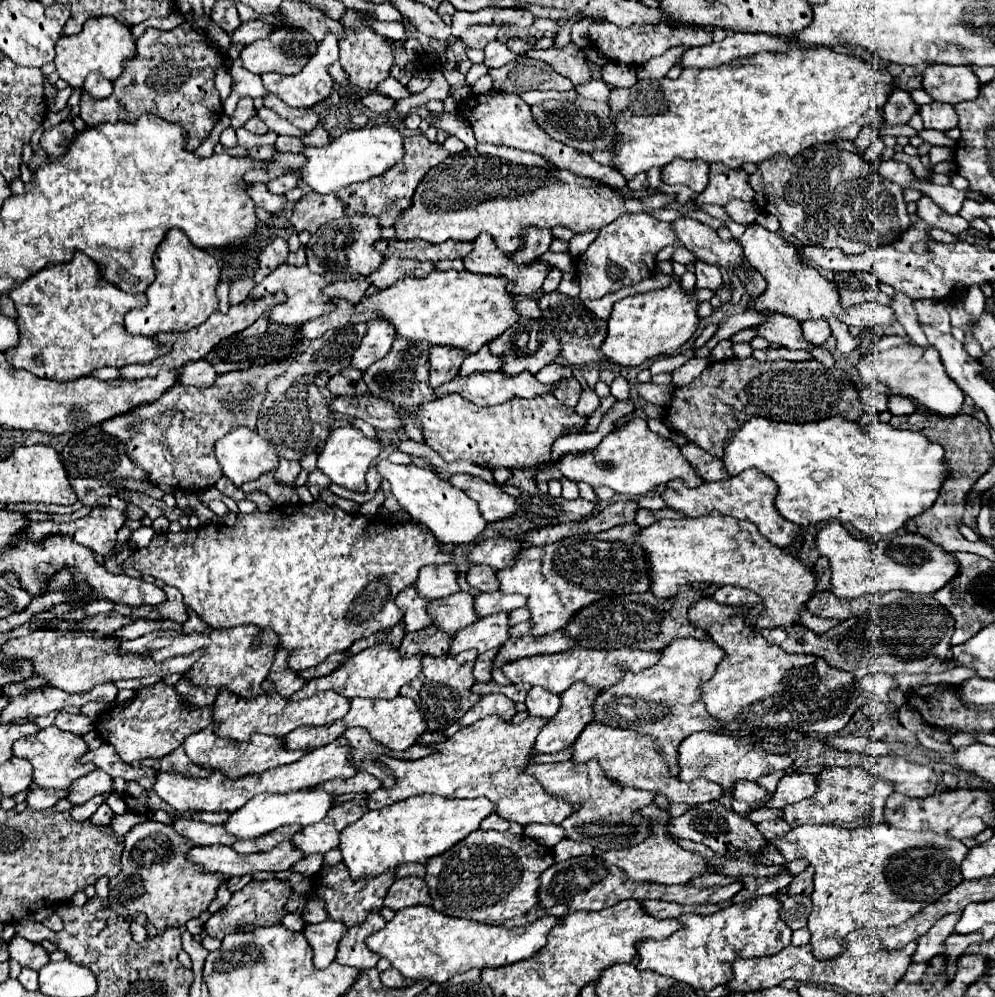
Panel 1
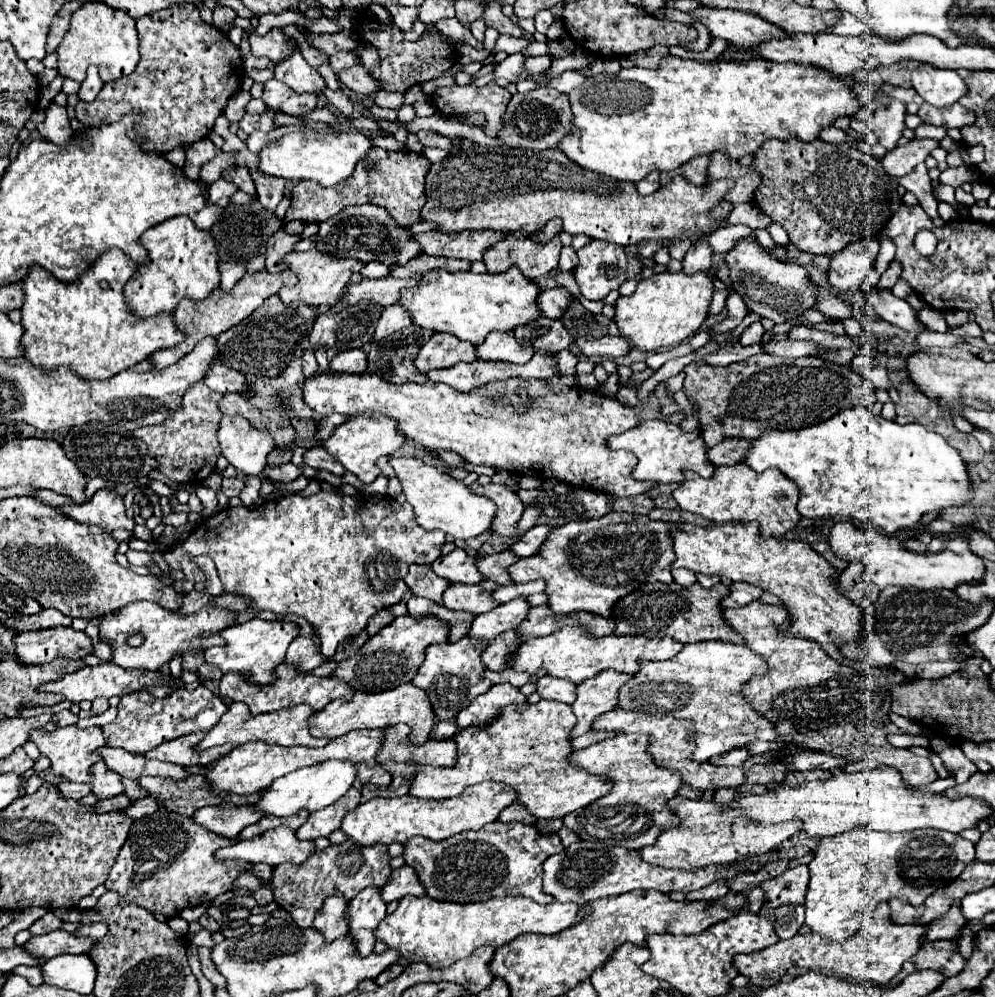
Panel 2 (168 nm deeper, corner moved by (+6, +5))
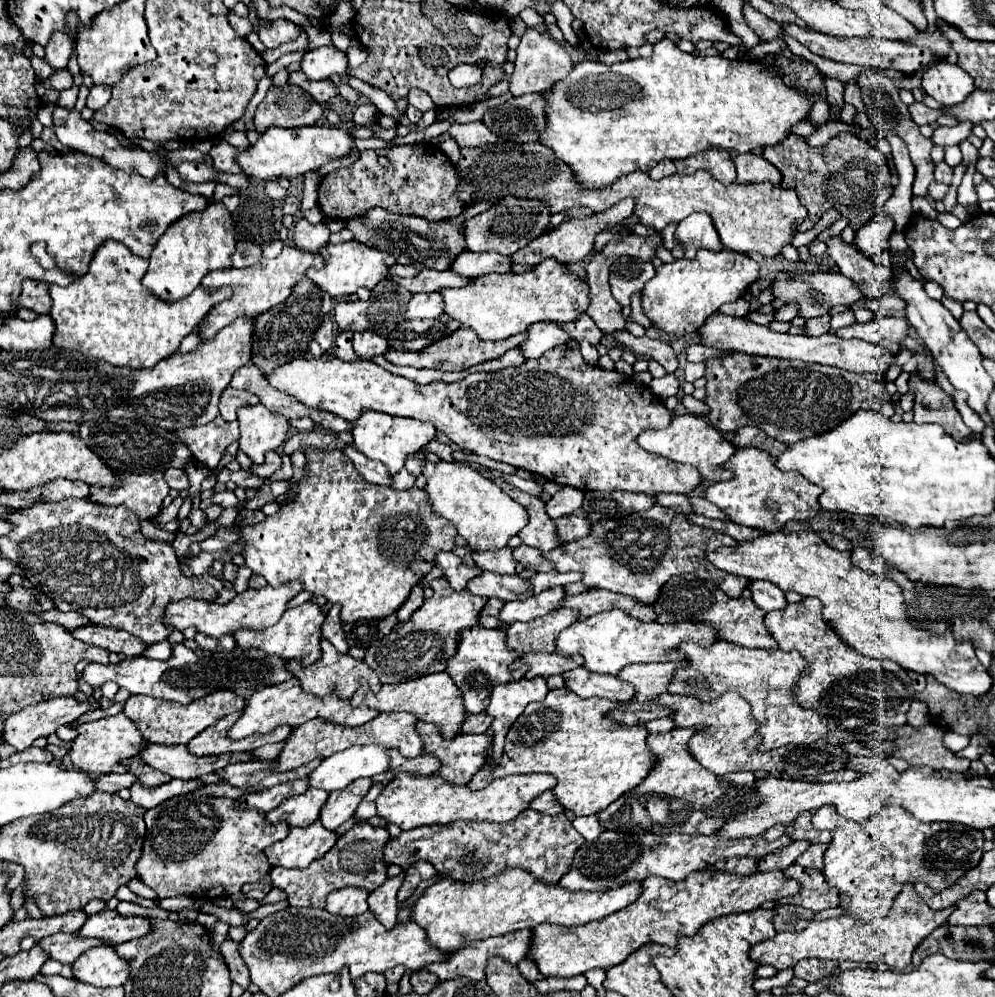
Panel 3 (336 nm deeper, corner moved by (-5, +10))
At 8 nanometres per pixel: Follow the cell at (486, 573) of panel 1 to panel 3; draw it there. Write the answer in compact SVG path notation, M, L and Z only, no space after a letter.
M526 544L514 548L514 558L532 572L550 572L550 570L554 570L554 562L544 558L544 554L540 550L534 550Z

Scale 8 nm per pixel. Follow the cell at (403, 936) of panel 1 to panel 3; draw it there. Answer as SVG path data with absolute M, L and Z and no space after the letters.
M508 866L502 872L506 874L496 874L492 878L468 884L452 878L434 882L414 904L412 920L424 926L430 944L438 946L444 952L456 952L474 940L502 936L522 928L536 928L544 922L578 926L600 920L612 912L626 908L638 898L638 894L642 894L642 882L624 884L618 890L606 892L572 892L564 890L560 884L540 882L522 868Z

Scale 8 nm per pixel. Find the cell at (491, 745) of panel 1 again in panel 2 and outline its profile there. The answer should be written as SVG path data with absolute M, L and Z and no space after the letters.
M541 699L535 705L521 705L521 707L503 707L501 715L489 723L489 727L465 727L457 735L453 735L453 741L457 743L457 767L429 767L415 763L415 781L411 783L409 795L411 797L427 797L427 799L449 799L457 797L463 793L465 787L483 783L483 781L499 781L519 795L519 803L535 817L539 819L561 819L567 813L581 809L605 793L609 793L609 783L597 775L589 775L587 771L569 765L567 757L571 755L571 745L569 745L569 731L575 725L575 715L571 711L571 705L557 703L557 701L547 701Z

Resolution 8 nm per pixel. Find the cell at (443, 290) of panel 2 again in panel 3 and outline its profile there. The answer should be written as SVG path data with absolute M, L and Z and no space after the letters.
M552 258L526 274L488 274L462 288L444 288L440 294L444 296L446 314L462 322L462 326L472 328L484 340L510 338L526 332L534 322L572 322L580 318L590 304L588 284L568 270L566 264Z

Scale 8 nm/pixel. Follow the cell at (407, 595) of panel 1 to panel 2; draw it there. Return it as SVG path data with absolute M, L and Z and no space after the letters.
M427 565L409 567L405 583L415 597L425 597L435 603L441 603L441 593L449 587L449 581L437 577Z

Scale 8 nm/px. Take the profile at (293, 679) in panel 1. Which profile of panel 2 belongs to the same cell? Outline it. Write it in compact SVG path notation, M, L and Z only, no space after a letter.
M297 637L289 645L289 651L287 651L283 663L293 665L299 673L311 673L323 661L327 661L327 659L319 653L317 645L309 637Z

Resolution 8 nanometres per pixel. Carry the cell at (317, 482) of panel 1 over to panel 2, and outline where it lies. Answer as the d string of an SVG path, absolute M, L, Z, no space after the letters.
M285 463L281 467L273 467L273 469L265 469L263 471L263 477L273 479L273 481L281 481L281 483L291 483L291 481L295 481L301 475L303 475L301 467L297 467L293 463Z

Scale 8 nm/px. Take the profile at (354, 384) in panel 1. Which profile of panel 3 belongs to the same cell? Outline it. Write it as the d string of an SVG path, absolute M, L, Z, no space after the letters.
M356 332L354 334L354 352L364 358L364 360L370 360L372 356L378 356L378 354L384 354L388 352L388 342L384 336L376 334L376 332Z

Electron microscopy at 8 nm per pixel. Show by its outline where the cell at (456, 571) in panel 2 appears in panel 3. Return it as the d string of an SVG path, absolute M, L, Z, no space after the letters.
M512 548L492 550L492 552L472 552L472 560L482 568L496 574L520 574L524 566L514 560Z

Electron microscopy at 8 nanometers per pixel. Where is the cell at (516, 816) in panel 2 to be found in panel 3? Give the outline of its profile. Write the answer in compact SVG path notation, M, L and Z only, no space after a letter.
M548 790L542 796L538 796L536 800L532 800L530 808L536 810L536 812L540 812L540 814L550 814L550 816L560 814L560 812L566 810L564 806L560 806L560 802L556 802L556 796L552 794L552 790Z

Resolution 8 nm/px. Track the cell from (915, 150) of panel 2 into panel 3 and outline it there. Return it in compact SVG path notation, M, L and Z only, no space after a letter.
M958 122L956 126L952 128L936 128L934 130L934 138L932 142L936 146L954 146L954 144L960 144L962 140L966 140L970 134L972 134L972 122Z

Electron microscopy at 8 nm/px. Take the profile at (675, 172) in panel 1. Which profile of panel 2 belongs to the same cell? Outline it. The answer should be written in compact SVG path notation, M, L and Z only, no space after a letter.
M701 155L701 157L695 157L691 159L689 163L683 163L679 169L671 171L669 175L675 177L675 175L683 175L685 181L701 187L701 183L705 183L705 177L707 177L707 167L709 167L709 161L711 157L709 155Z

